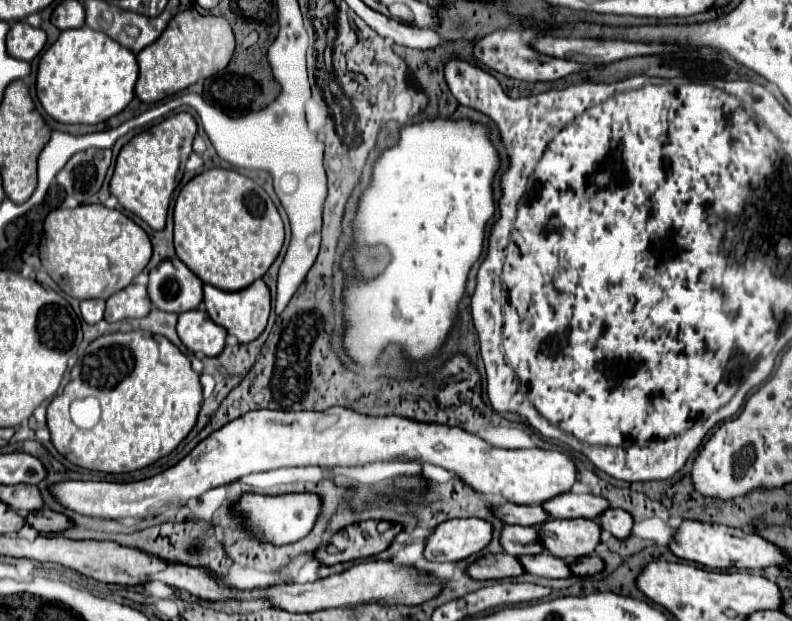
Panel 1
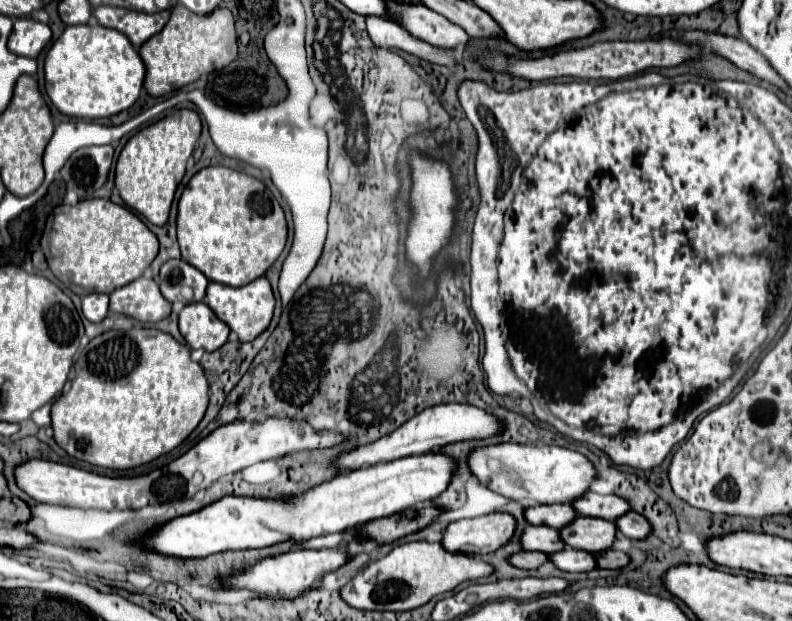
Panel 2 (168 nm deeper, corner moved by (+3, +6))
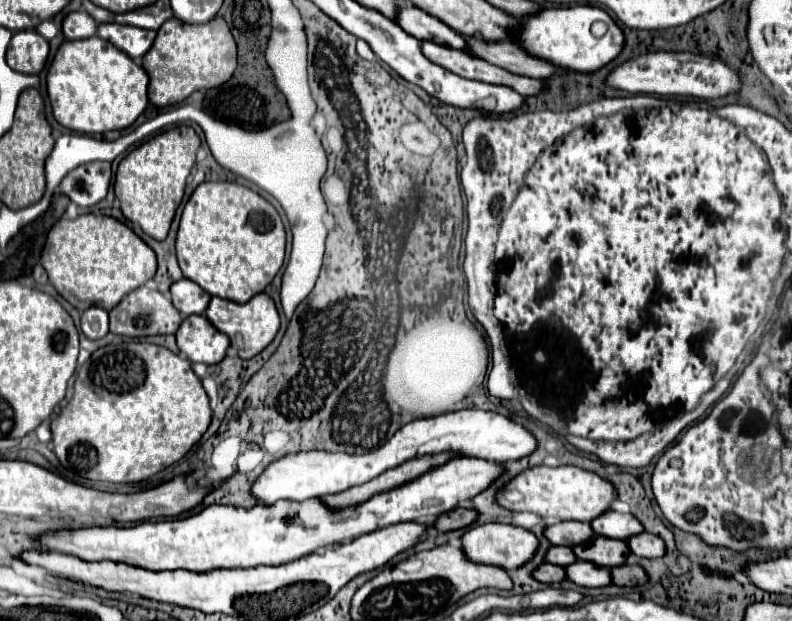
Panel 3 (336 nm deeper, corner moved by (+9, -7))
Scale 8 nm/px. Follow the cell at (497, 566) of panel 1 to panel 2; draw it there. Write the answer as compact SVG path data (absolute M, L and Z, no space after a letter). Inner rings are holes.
M519 552L511 556L511 564L517 568L525 568L525 570L535 570L543 566L545 562L549 562L549 556L543 552Z

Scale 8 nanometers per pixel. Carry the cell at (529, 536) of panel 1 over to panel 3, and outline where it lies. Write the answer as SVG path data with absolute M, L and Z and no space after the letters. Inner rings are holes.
M549 547L547 549L547 555L545 555L545 561L547 563L553 563L553 565L567 567L567 565L575 563L577 557L573 555L573 551L569 547Z

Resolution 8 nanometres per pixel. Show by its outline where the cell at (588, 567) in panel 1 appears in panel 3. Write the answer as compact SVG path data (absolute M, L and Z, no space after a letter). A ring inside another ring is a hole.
M619 565L611 569L611 581L613 585L643 585L645 583L645 571L639 565Z

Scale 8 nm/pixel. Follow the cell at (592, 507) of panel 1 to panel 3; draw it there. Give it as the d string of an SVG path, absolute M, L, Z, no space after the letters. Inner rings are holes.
M605 511L591 521L591 529L595 531L595 535L603 535L611 539L629 539L641 533L643 525L629 513L625 515L617 511Z

